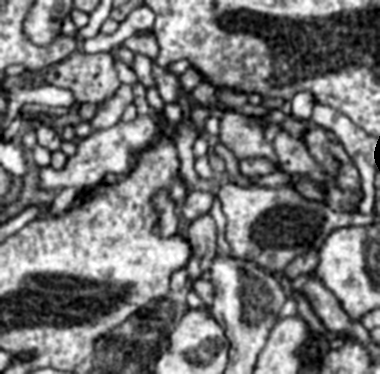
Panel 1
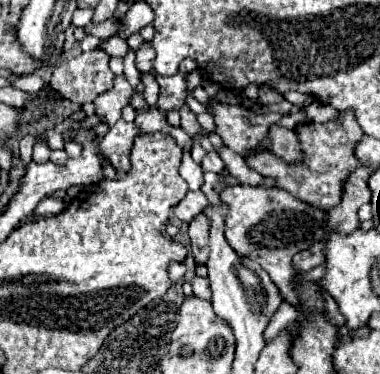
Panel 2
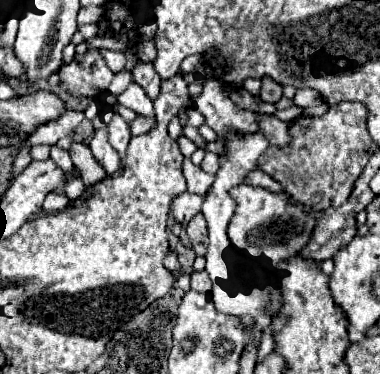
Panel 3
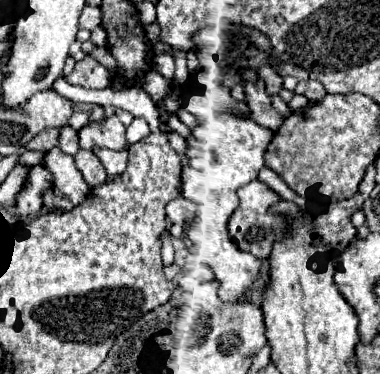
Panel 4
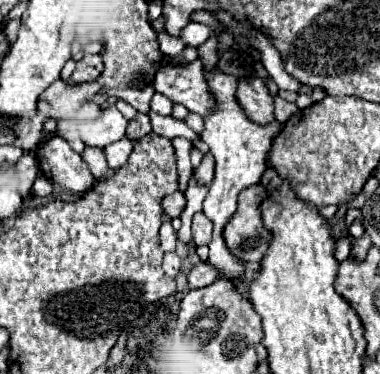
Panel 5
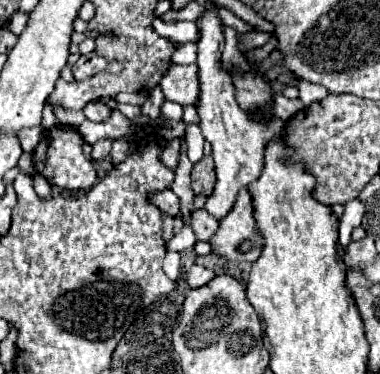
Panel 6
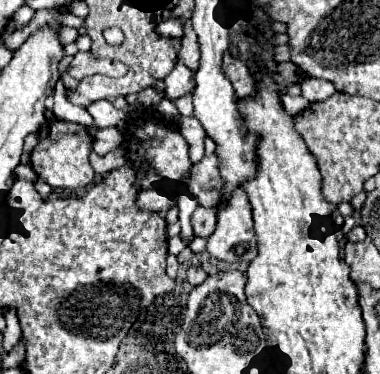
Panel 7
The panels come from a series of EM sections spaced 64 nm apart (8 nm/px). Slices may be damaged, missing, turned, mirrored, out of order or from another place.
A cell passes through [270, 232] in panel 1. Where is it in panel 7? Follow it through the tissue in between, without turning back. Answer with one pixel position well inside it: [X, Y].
[234, 241]

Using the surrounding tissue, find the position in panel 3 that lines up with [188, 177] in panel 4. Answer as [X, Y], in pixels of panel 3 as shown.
[188, 172]

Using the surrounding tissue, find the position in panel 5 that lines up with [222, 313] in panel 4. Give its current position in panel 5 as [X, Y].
[221, 318]

